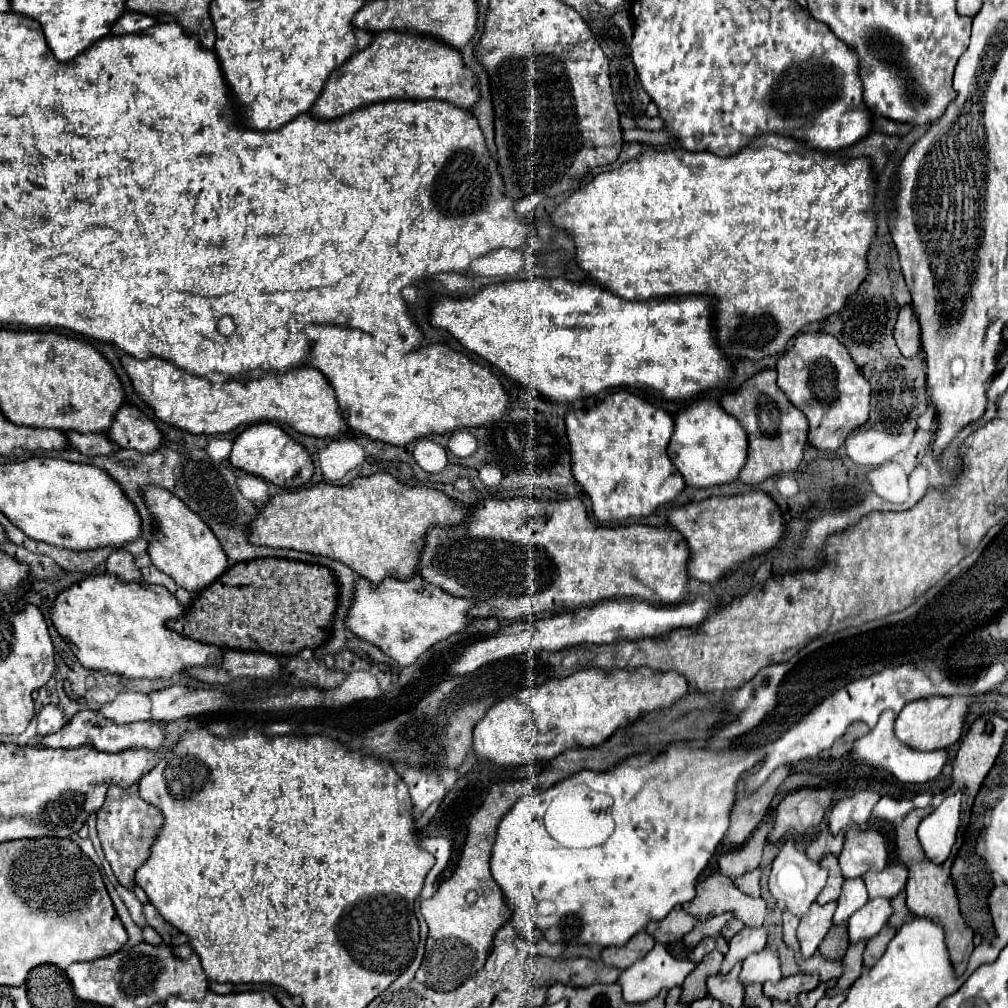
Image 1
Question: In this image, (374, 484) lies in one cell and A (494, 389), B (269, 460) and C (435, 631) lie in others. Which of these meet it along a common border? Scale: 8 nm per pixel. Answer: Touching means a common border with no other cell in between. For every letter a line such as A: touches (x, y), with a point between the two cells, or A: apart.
A: apart
B: touches (296, 488)
C: touches (385, 578)

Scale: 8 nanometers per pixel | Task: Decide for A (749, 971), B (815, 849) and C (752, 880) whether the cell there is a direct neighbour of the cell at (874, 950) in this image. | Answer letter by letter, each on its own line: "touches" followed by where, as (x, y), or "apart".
A: apart
B: apart
C: apart

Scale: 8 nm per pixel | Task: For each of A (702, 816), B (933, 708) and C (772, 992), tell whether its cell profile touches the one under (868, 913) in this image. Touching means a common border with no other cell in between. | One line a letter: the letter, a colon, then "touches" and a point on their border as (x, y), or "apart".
A: apart
B: apart
C: apart

